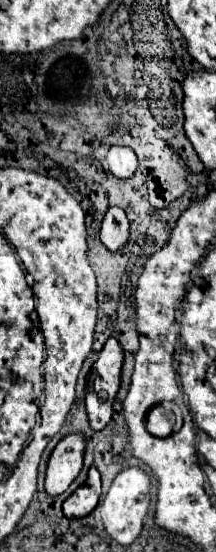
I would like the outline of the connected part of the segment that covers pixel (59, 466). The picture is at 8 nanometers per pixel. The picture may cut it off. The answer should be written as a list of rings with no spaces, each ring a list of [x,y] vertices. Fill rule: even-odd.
[[[80,432],[66,434],[54,448],[46,470],[46,492],[50,496],[62,494],[82,470],[86,436]]]

